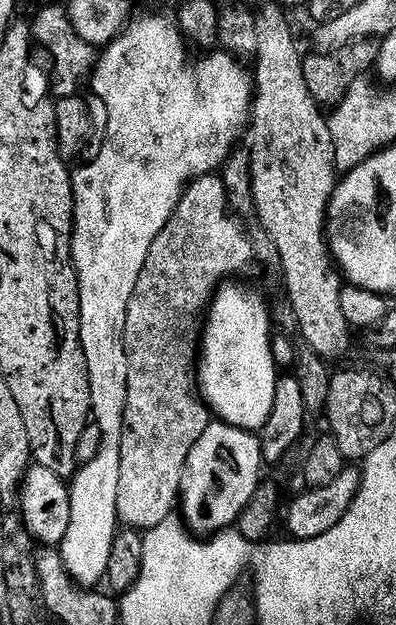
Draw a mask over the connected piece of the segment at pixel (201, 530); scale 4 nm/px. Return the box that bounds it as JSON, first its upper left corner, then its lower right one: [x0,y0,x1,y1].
[179,422,263,537]

